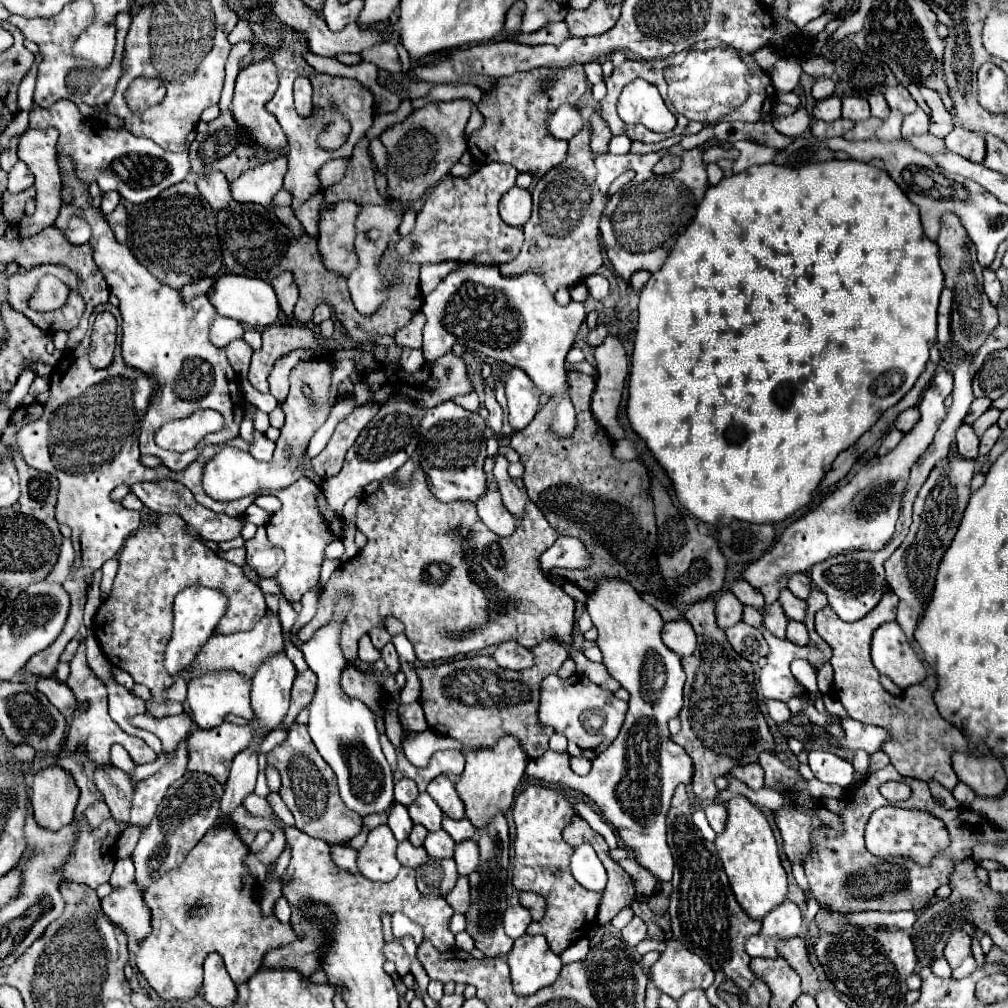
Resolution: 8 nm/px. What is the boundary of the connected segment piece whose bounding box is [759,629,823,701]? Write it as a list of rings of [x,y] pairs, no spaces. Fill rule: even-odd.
[[[763,629],[763,637],[769,645],[769,653],[767,653],[767,665],[761,667],[759,671],[761,691],[765,699],[787,701],[793,695],[797,695],[797,681],[789,669],[791,661],[801,657],[807,659],[815,669],[819,669],[823,663],[823,655],[815,645],[799,647],[787,639],[773,637],[767,629]]]

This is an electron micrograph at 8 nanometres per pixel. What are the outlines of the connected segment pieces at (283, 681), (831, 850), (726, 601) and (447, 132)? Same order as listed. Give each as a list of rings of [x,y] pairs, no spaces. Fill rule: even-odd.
[[[285,651],[271,655],[259,665],[251,685],[251,705],[261,729],[271,731],[283,721],[289,709],[289,693],[295,675],[297,669]]]
[[[891,765],[879,769],[877,773],[869,775],[865,783],[857,787],[849,787],[845,793],[845,809],[839,815],[843,823],[843,833],[837,833],[833,827],[817,827],[813,829],[813,845],[809,855],[805,857],[805,875],[809,881],[809,891],[815,897],[815,901],[831,911],[837,913],[853,913],[853,911],[903,911],[911,909],[915,913],[923,911],[931,899],[935,899],[935,891],[949,883],[949,873],[953,871],[953,865],[965,857],[971,855],[971,849],[979,841],[1003,841],[1001,831],[995,829],[993,823],[983,819],[971,809],[959,809],[949,811],[935,803],[935,799],[929,793],[929,787],[925,781],[911,779],[909,785],[913,789],[913,795],[909,799],[909,809],[925,809],[937,817],[941,817],[951,833],[951,845],[933,857],[931,865],[921,867],[915,861],[903,859],[903,857],[877,857],[867,851],[863,833],[865,825],[871,817],[871,813],[883,805],[889,805],[889,801],[879,793],[879,785],[885,781],[907,781],[901,777]]]
[[[723,591],[715,599],[715,617],[717,617],[717,625],[721,629],[727,629],[727,627],[739,623],[741,615],[743,615],[743,605],[741,605],[741,601],[737,601],[737,597],[733,597],[733,593]]]
[[[455,99],[455,101],[439,101],[439,103],[433,103],[433,101],[429,101],[429,103],[425,103],[421,109],[415,109],[405,121],[401,121],[401,123],[395,123],[393,127],[389,127],[389,129],[385,129],[383,131],[383,135],[381,135],[381,141],[383,141],[383,145],[387,147],[387,193],[389,193],[389,197],[393,199],[393,201],[399,201],[401,205],[407,205],[407,203],[413,203],[413,201],[417,201],[417,199],[421,199],[421,195],[429,189],[429,187],[435,187],[445,175],[449,175],[449,171],[451,171],[451,167],[461,159],[461,155],[467,151],[467,139],[465,139],[465,127],[467,127],[467,121],[469,121],[469,115],[471,115],[471,101],[469,99]]]

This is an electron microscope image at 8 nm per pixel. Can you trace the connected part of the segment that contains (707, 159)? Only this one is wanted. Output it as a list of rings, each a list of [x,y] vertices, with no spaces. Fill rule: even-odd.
[[[709,147],[703,155],[703,163],[715,163],[717,159],[721,157],[731,157],[731,159],[737,159],[739,157],[739,151],[737,149],[723,149],[723,147]]]

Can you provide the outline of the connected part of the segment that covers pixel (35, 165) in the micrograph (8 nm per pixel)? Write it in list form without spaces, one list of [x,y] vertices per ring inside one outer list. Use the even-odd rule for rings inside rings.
[[[49,127],[49,129],[27,129],[23,135],[19,137],[17,147],[17,155],[35,175],[35,189],[37,189],[37,197],[35,197],[35,213],[29,217],[23,217],[19,221],[21,237],[31,237],[35,233],[39,233],[45,227],[55,227],[55,219],[59,217],[59,209],[63,207],[61,201],[61,175],[59,175],[59,165],[57,165],[57,139],[59,139],[59,131]]]

